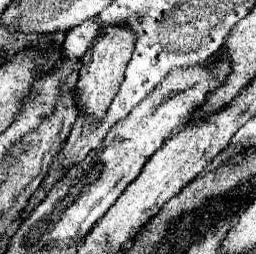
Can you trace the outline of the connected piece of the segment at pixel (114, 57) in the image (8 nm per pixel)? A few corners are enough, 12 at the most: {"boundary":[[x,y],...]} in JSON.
{"boundary":[[100,29],[82,57],[80,111],[100,119],[130,61],[136,31]]}

